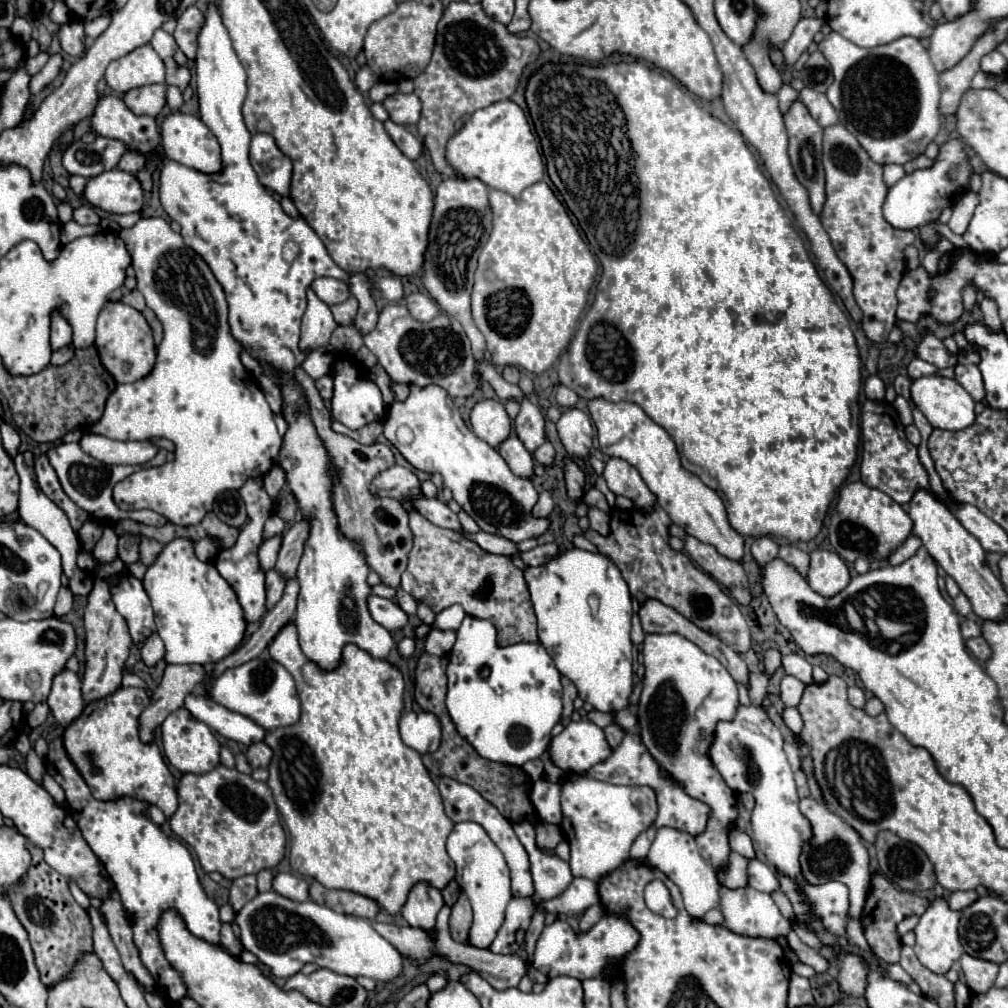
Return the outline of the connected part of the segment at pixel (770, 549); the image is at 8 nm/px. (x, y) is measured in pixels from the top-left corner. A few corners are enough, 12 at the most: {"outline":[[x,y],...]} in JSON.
{"outline":[[758,537],[752,557],[764,569],[778,557],[778,543],[770,537]]}

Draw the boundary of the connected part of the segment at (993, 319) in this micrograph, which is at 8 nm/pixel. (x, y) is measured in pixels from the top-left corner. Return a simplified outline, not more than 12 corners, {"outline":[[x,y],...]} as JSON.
{"outline":[[990,299],[980,303],[984,323],[992,331],[1000,331],[998,309]]}

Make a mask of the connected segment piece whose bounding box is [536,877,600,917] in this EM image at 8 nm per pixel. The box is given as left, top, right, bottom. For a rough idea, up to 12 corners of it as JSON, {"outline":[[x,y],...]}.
{"outline":[[576,877],[562,895],[538,903],[546,913],[580,917],[598,885]]}

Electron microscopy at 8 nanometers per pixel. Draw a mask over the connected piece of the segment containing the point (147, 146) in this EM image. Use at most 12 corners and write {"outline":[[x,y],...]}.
{"outline":[[120,97],[98,99],[92,129],[144,155],[136,179],[152,191],[160,163],[154,117],[134,115]]}

